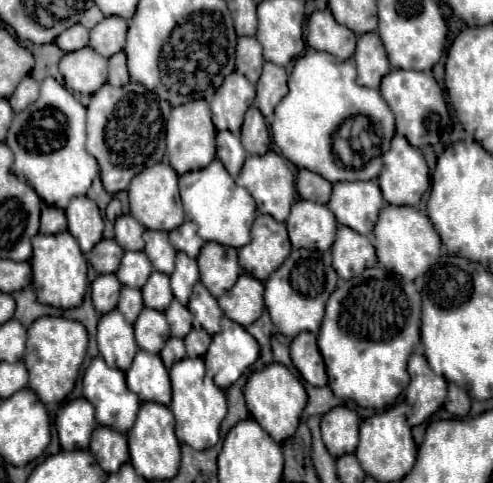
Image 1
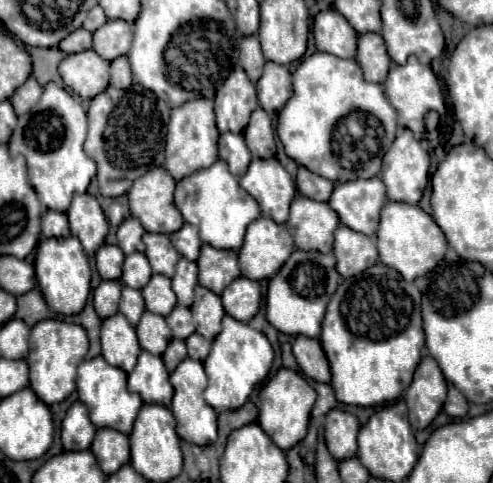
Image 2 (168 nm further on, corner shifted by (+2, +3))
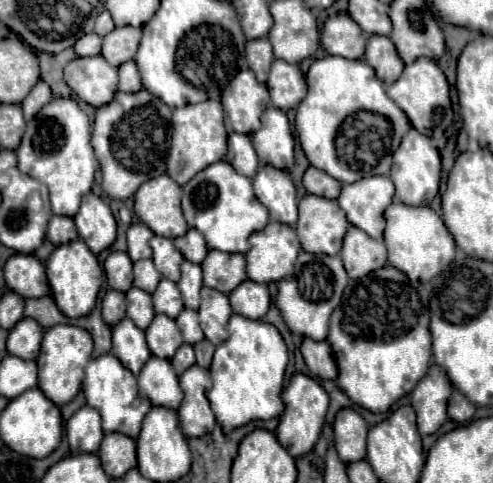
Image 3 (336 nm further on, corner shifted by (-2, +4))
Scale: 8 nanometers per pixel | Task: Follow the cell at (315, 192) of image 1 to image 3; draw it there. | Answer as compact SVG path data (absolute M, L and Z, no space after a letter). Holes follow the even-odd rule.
M308 167L306 173L304 173L304 187L312 195L320 195L320 197L326 197L326 199L336 199L340 189L342 189L342 183L338 179L330 177L328 173L320 171L320 169Z

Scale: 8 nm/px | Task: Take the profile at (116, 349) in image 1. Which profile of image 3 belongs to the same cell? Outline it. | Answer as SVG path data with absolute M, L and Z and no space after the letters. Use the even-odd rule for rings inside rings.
M128 317L112 327L112 353L126 365L134 375L140 373L142 365L152 357L144 331L140 331Z

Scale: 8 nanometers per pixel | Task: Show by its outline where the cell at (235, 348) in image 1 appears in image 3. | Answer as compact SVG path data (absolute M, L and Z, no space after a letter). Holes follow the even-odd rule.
M232 315L228 323L230 337L216 347L210 375L212 389L208 399L224 433L232 433L256 419L276 419L284 413L282 389L288 365L288 349L280 331L264 321L252 321L242 315Z

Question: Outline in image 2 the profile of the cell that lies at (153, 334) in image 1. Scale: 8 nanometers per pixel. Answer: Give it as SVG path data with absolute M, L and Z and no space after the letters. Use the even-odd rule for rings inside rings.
M148 310L142 314L136 330L138 330L138 340L142 342L142 348L152 354L162 354L166 350L166 344L172 338L164 316Z

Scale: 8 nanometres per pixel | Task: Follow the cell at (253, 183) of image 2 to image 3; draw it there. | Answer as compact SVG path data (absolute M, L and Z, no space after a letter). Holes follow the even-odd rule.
M262 165L254 177L254 193L262 205L270 211L270 221L278 221L294 227L298 221L298 197L296 187L288 171Z

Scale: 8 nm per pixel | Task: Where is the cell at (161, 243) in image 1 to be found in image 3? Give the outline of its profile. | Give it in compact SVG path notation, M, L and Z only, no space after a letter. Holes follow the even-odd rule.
M154 237L152 241L150 241L150 247L152 247L152 251L154 251L154 257L152 257L152 261L154 261L154 265L156 265L156 269L162 273L162 277L166 277L166 279L170 279L170 281L180 281L180 265L182 265L182 261L184 261L184 257L182 257L182 253L174 247L174 243L172 243L172 239L168 239L168 237Z

